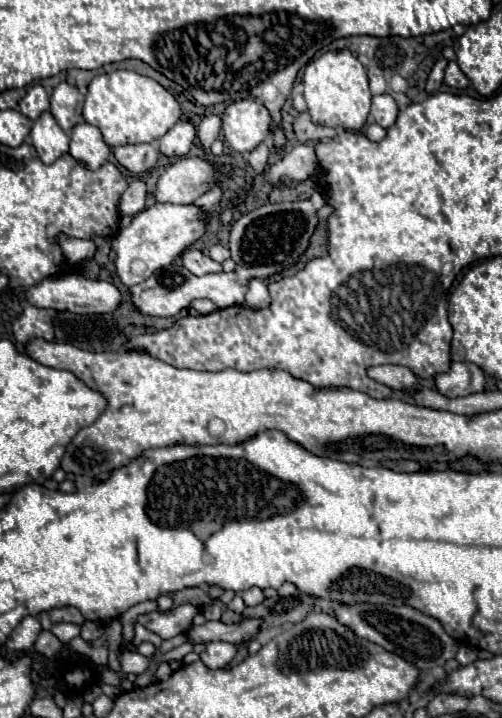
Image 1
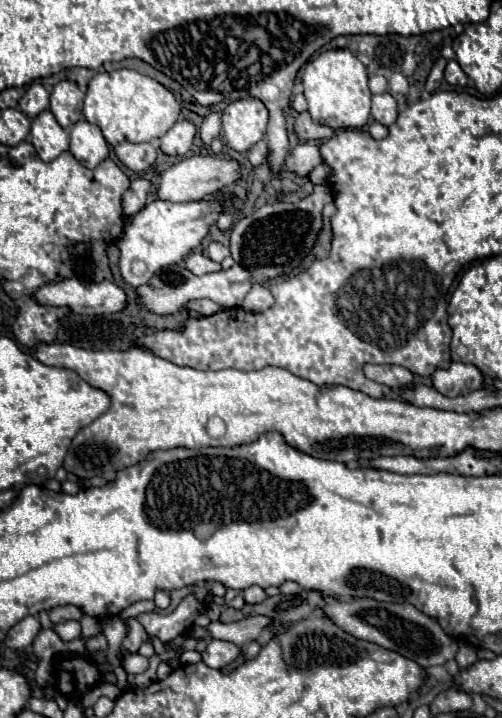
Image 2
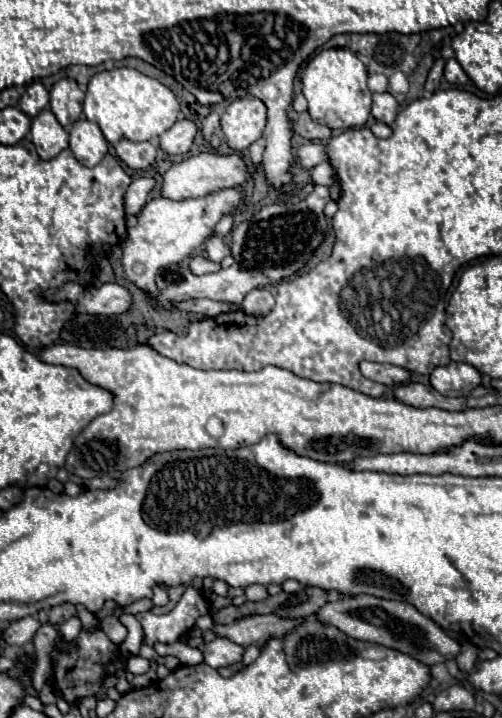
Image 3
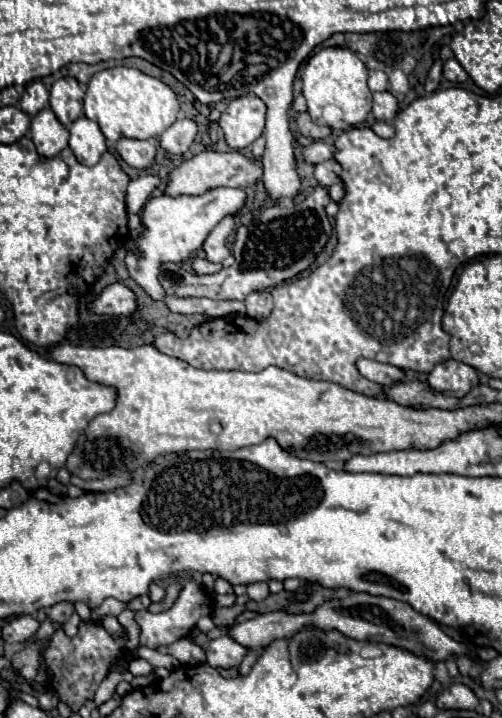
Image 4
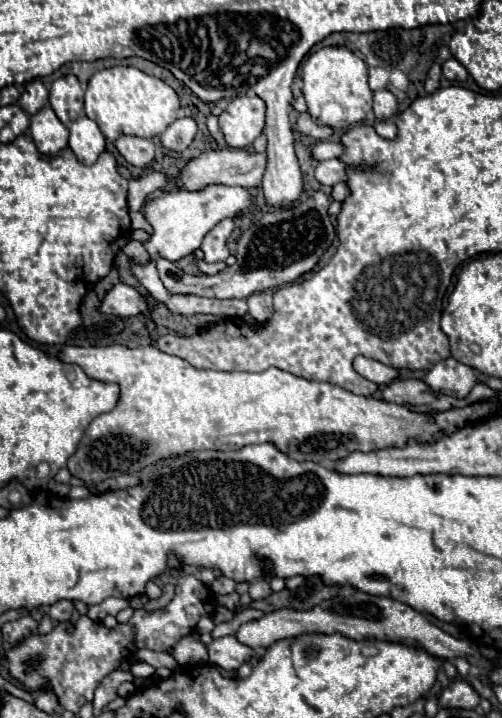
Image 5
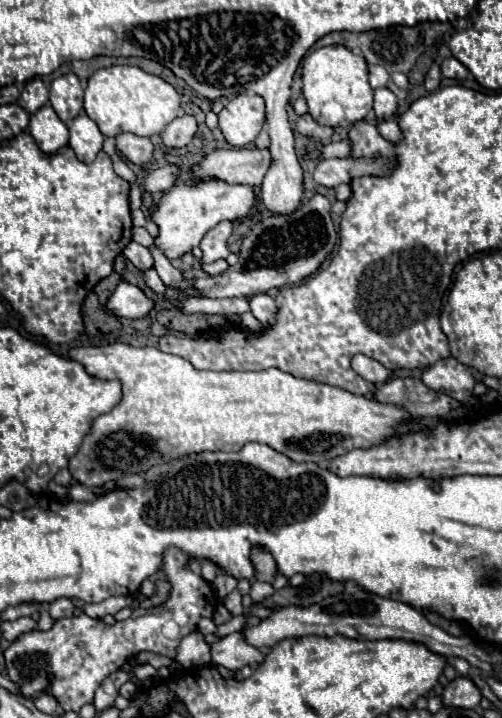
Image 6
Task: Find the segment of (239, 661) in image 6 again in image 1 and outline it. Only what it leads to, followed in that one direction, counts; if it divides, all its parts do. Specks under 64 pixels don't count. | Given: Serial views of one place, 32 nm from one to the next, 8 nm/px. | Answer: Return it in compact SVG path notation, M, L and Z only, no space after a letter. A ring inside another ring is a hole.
M212 642L212 644L206 644L204 652L200 654L200 660L212 668L212 670L218 670L218 668L224 668L230 664L230 660L234 658L236 654L236 646L234 644L228 644L228 642Z

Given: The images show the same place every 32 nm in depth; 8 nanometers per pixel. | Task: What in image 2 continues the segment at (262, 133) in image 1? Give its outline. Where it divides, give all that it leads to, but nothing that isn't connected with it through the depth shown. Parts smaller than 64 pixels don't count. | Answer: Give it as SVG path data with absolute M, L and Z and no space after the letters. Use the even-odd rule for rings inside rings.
M256 98L236 100L222 112L222 130L226 144L236 152L248 152L266 136L268 110Z

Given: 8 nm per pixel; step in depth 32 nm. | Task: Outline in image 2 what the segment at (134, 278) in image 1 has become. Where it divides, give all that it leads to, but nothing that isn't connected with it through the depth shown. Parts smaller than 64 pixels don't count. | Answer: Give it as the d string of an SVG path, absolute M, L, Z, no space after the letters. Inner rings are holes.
M156 200L148 204L144 210L140 210L132 224L124 226L122 236L114 242L116 248L120 250L120 274L122 280L130 286L140 286L146 284L152 274L160 266L168 266L174 262L180 262L188 252L192 252L202 238L208 234L208 228L218 220L222 212L220 200L216 202L188 202L188 204L174 204L174 202L162 202ZM138 260L138 274L132 272L132 264Z

